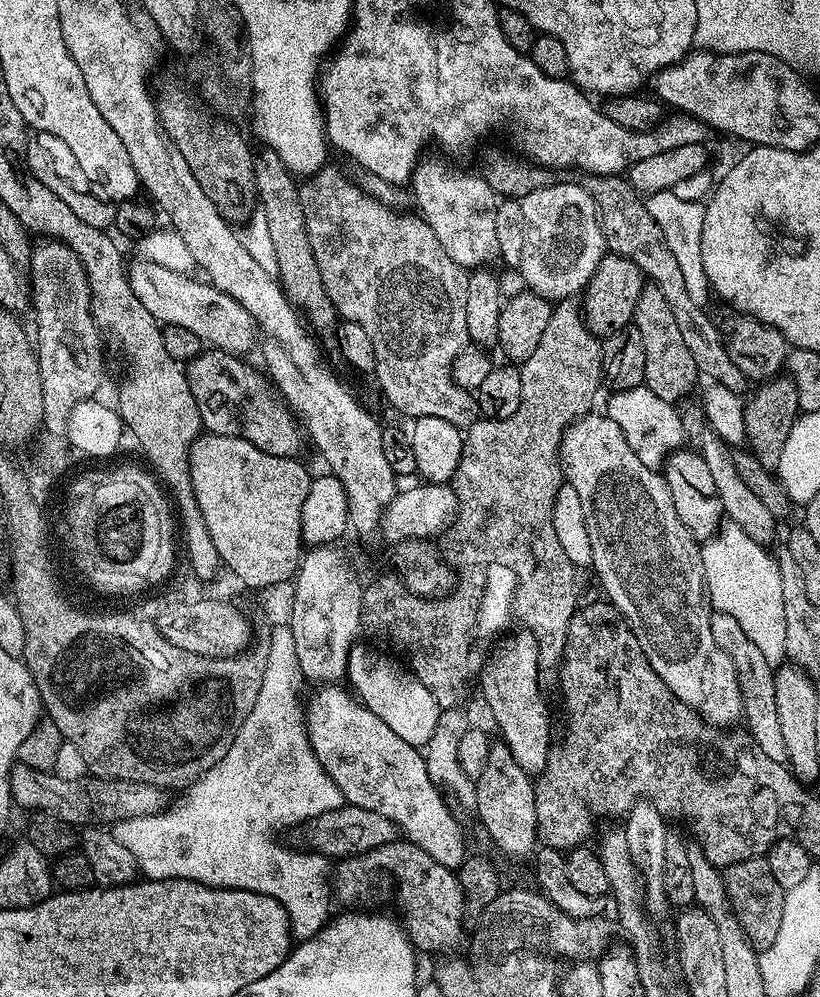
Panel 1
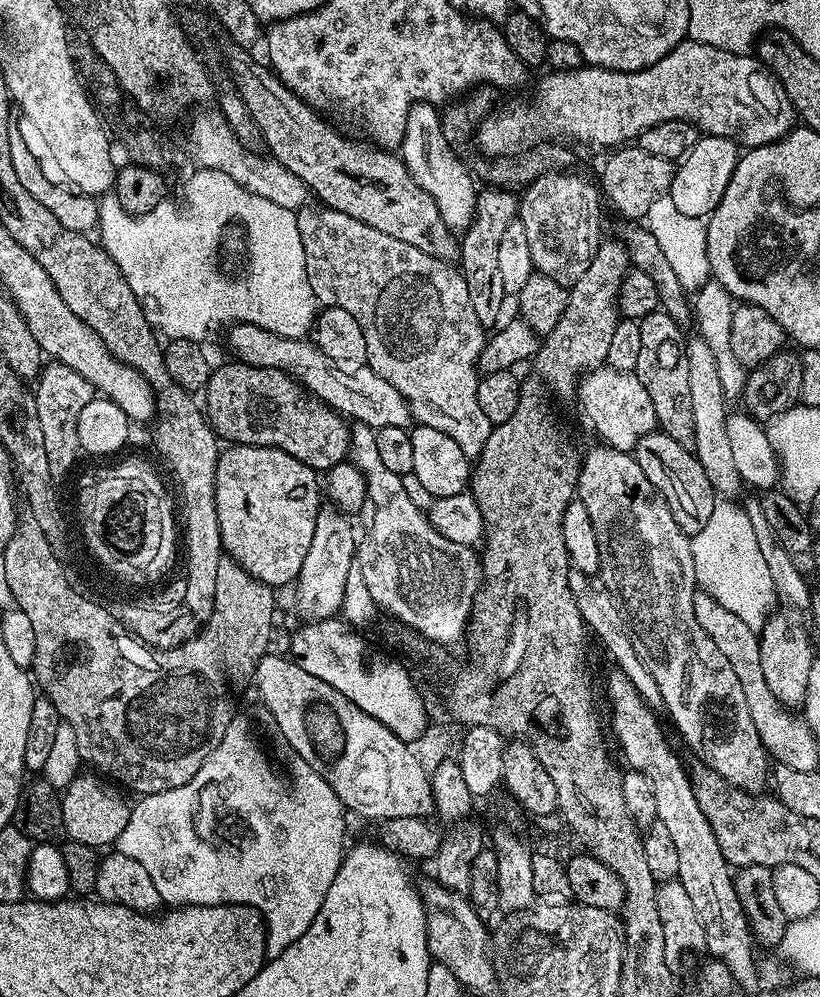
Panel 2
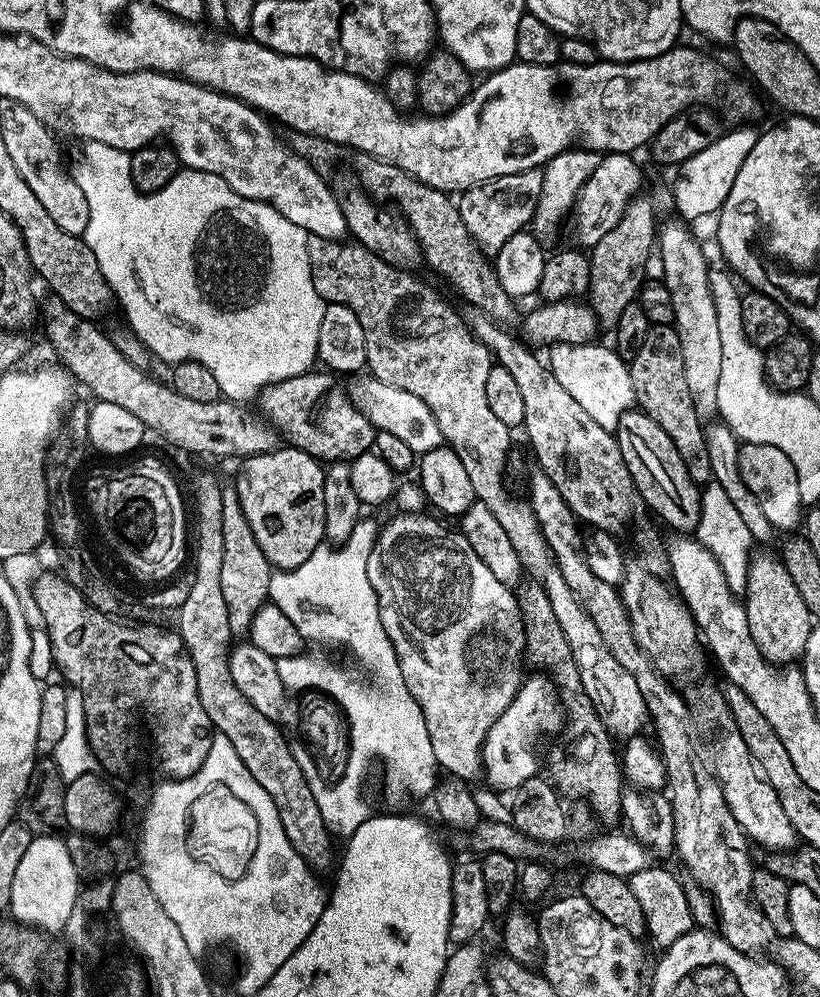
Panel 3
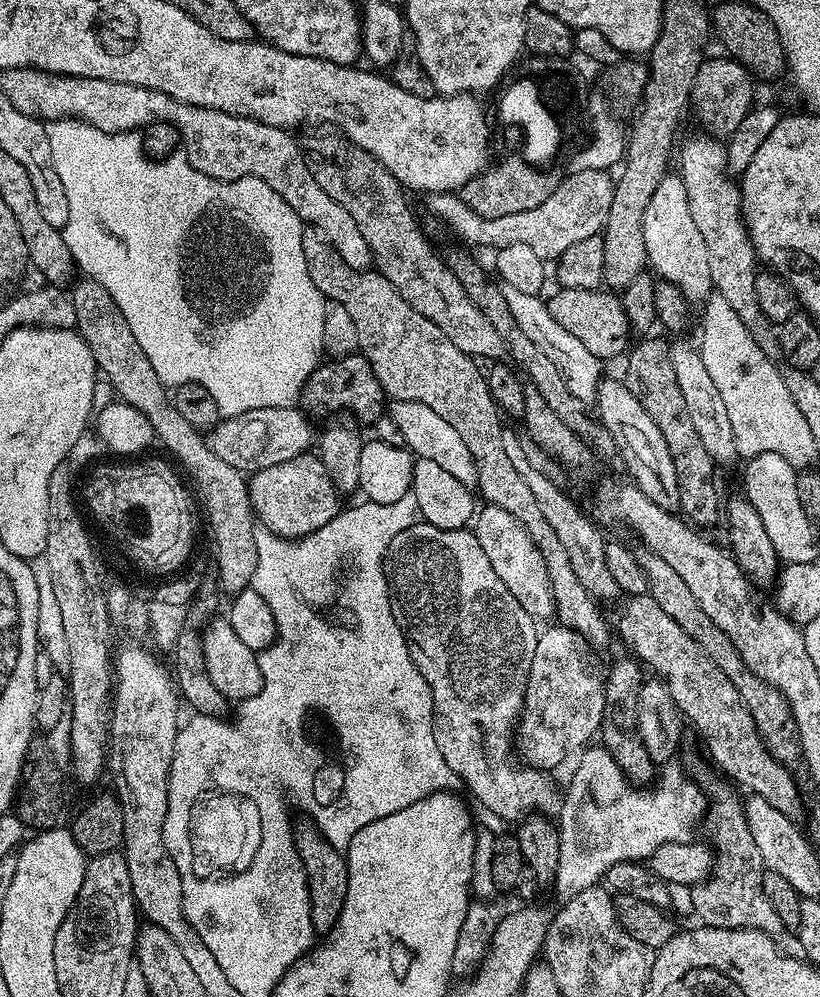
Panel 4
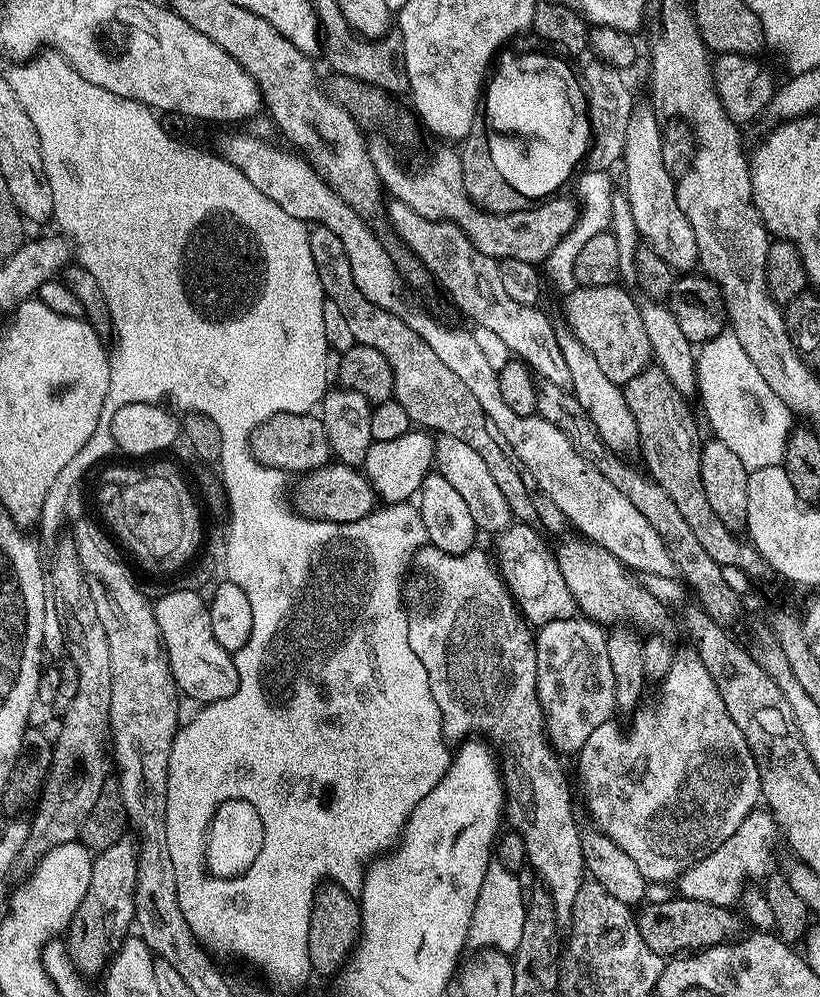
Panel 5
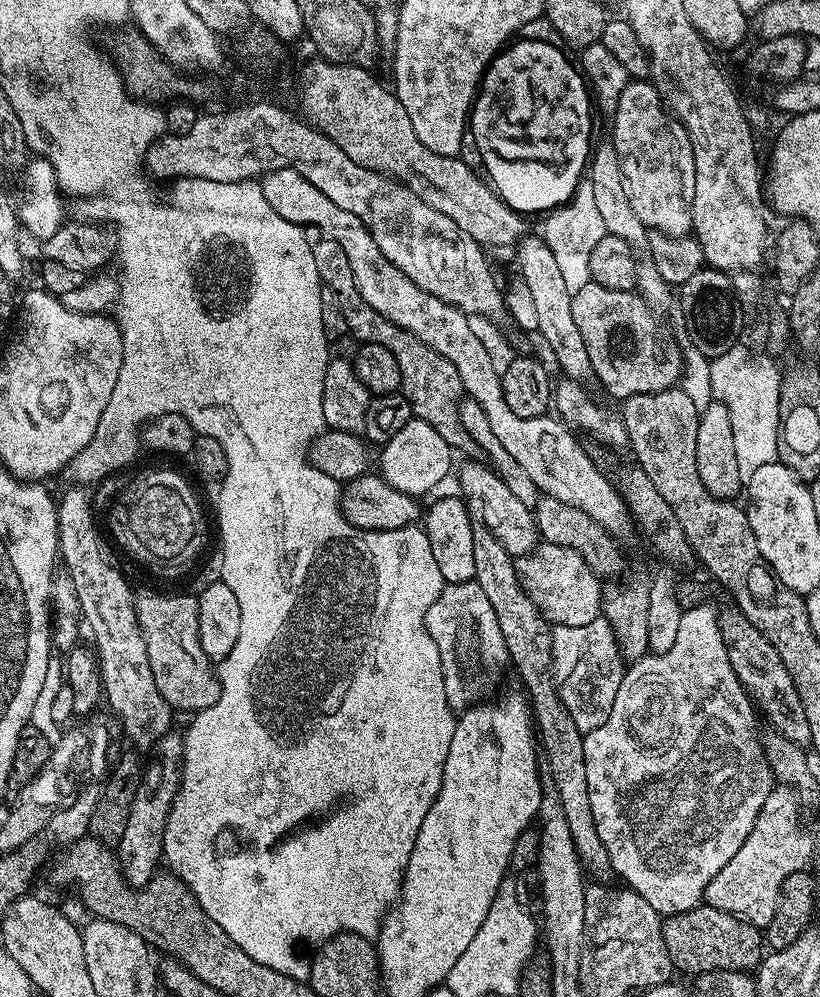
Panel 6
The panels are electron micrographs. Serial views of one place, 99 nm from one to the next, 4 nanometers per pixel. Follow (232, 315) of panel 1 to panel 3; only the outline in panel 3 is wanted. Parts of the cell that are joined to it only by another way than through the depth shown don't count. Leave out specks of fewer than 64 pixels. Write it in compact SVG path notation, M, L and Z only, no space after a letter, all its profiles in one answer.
M356 374L351 377L352 384L347 385L348 396L360 410L366 414L368 421L379 431L398 434L410 450L417 454L428 452L431 448L441 447L445 443L442 430L426 402L410 390L402 390L390 382L384 382L371 374Z

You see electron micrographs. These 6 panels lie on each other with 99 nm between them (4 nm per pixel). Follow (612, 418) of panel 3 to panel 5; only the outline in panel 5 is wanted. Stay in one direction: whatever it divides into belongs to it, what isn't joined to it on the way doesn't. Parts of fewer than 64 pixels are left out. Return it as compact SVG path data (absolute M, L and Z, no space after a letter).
M392 200L387 208L388 220L400 239L397 241L428 269L475 327L485 327L498 334L513 357L525 362L536 360L535 367L540 367L545 377L560 378L565 375L564 359L556 345L553 323L539 307L518 303L507 293L502 285L499 263L492 256L482 254L456 223L422 218L420 214L414 214L410 206L397 200Z

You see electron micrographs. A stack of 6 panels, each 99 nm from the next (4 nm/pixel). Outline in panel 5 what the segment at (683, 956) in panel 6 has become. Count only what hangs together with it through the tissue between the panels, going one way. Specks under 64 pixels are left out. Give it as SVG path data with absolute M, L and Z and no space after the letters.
M675 899L656 900L653 904L645 903L639 909L636 925L642 934L642 942L646 942L646 946L650 946L654 954L665 958L676 958L681 954L699 952L700 949L715 944L735 941L741 935L741 917L739 915L736 917L732 908L719 908L710 902Z

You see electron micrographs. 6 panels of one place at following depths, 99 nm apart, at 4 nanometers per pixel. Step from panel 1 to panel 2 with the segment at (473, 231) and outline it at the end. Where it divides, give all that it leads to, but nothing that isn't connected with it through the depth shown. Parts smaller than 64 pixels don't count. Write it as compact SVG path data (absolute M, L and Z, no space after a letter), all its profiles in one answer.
M416 104L406 120L406 134L398 155L414 180L434 198L444 222L453 233L463 234L472 225L478 195L477 177L456 157L457 149L449 144L442 132L441 109L435 104Z

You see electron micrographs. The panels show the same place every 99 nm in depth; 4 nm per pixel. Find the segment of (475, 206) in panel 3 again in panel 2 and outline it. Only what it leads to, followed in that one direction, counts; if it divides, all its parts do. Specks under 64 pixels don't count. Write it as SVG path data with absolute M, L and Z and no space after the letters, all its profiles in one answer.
M485 187L476 197L476 213L472 219L472 225L468 227L467 232L463 233L459 241L458 262L462 267L466 286L470 290L470 302L474 302L474 314L478 314L478 322L486 330L497 327L501 319L500 311L504 308L506 293L498 266L498 242L502 242L502 234L506 226L510 226L517 216L518 196L515 191L507 188Z

